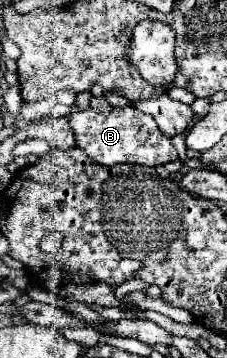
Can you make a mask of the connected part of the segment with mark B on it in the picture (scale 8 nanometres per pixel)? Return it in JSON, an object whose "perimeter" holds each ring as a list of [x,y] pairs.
{"perimeter":[[[133,107],[115,109],[111,113],[97,113],[93,109],[87,109],[65,115],[63,119],[71,125],[77,147],[83,149],[83,153],[87,153],[87,157],[91,157],[99,165],[113,167],[119,163],[133,163],[133,165],[157,167],[179,159],[175,147],[171,145],[171,139],[157,129],[151,115],[139,113]]]}

